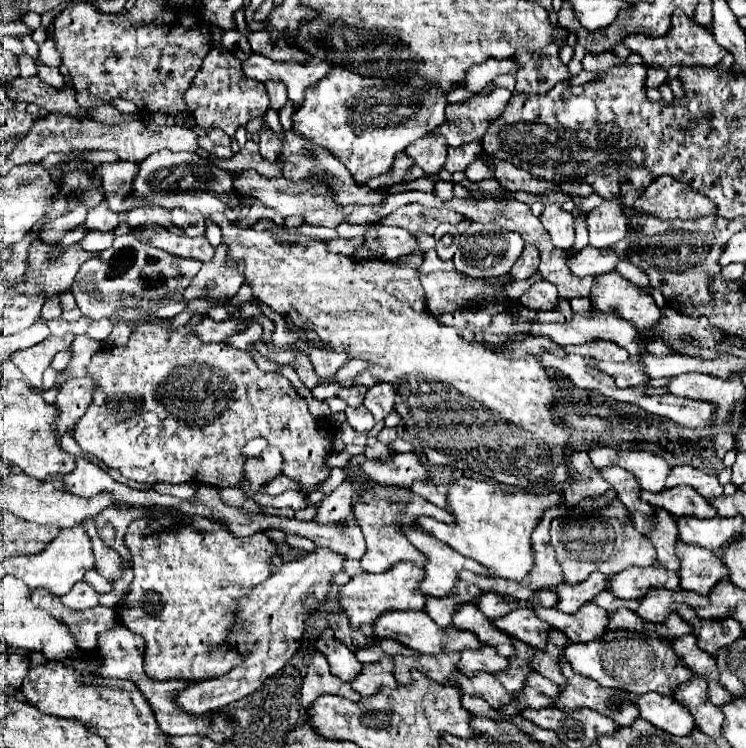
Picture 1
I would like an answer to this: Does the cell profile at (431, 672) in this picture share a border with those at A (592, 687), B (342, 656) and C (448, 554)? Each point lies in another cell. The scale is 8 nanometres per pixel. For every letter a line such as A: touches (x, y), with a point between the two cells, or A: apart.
A: apart
B: apart
C: apart

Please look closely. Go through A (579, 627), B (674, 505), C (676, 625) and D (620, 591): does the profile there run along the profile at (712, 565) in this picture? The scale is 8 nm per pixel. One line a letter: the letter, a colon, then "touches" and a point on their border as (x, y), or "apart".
A: apart
B: apart
C: apart
D: touches (678, 578)

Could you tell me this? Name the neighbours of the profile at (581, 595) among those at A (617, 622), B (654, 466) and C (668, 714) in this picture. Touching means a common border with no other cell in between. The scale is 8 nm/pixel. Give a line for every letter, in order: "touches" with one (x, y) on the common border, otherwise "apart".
A: apart
B: apart
C: apart

